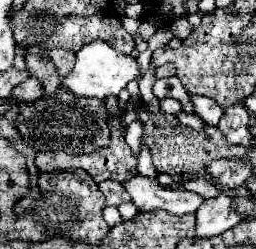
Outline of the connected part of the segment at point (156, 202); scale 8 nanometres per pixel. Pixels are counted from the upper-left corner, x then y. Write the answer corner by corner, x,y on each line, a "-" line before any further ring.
140,174
126,180
122,186
132,196
132,202
140,212
162,208
172,214
184,216
184,214
194,214
198,206
204,202
204,198
194,192
162,188
156,182
156,178
148,178

